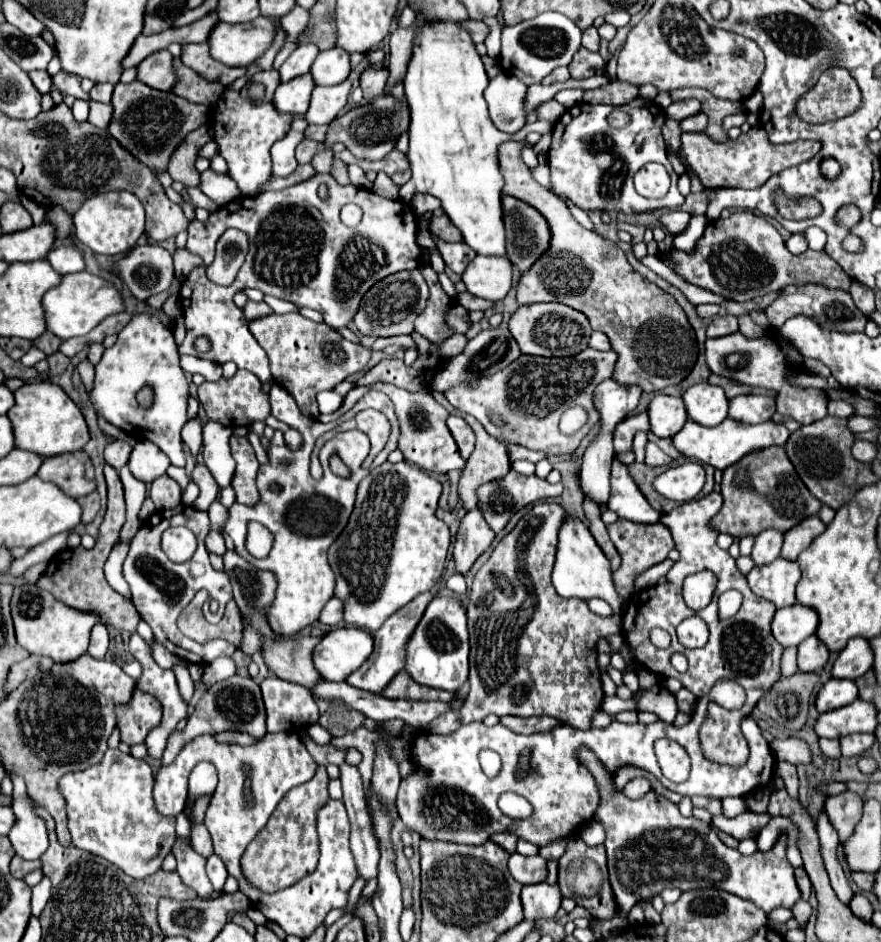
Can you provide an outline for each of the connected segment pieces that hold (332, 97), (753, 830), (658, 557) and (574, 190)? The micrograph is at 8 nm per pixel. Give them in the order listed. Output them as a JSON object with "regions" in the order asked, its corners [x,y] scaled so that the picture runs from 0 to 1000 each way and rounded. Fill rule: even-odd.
{"regions":[[[[396,84],[376,92],[360,90],[353,101],[353,111],[351,111],[351,118],[346,120],[346,128],[351,128],[353,133],[376,131],[385,122],[385,118],[392,114],[396,97],[398,97]]],[[[841,863],[832,869],[825,869],[823,865],[809,867],[809,876],[818,882],[823,882],[825,886],[830,886],[837,893],[850,891],[850,889],[859,889],[859,884],[873,874],[873,863]]],[[[700,551],[696,557],[689,557],[691,570],[696,574],[696,579],[700,581],[707,598],[705,602],[696,608],[696,617],[698,617],[698,625],[707,636],[716,636],[719,634],[719,619],[721,613],[728,610],[730,606],[734,606],[737,602],[750,598],[757,593],[757,587],[766,581],[759,562],[753,555],[746,554],[742,556],[725,556],[709,551]]],[[[723,103],[721,107],[712,109],[705,114],[705,118],[714,120],[716,128],[712,135],[707,137],[696,137],[689,131],[689,122],[696,118],[696,111],[669,111],[669,109],[659,109],[655,114],[650,114],[648,118],[644,116],[641,122],[630,131],[628,135],[628,152],[623,158],[623,177],[625,177],[625,194],[628,201],[632,205],[641,205],[655,220],[659,222],[680,222],[680,224],[707,224],[707,226],[730,226],[730,224],[739,224],[739,222],[768,222],[775,218],[778,209],[771,205],[768,201],[768,184],[764,182],[759,169],[757,169],[757,154],[750,145],[750,131],[755,128],[755,120],[753,116],[748,116],[741,107],[737,105],[728,105]],[[734,171],[746,171],[750,175],[757,177],[759,186],[762,186],[762,201],[755,209],[750,211],[732,211],[728,209],[721,199],[719,199],[719,186],[721,182],[725,182]]]]}

